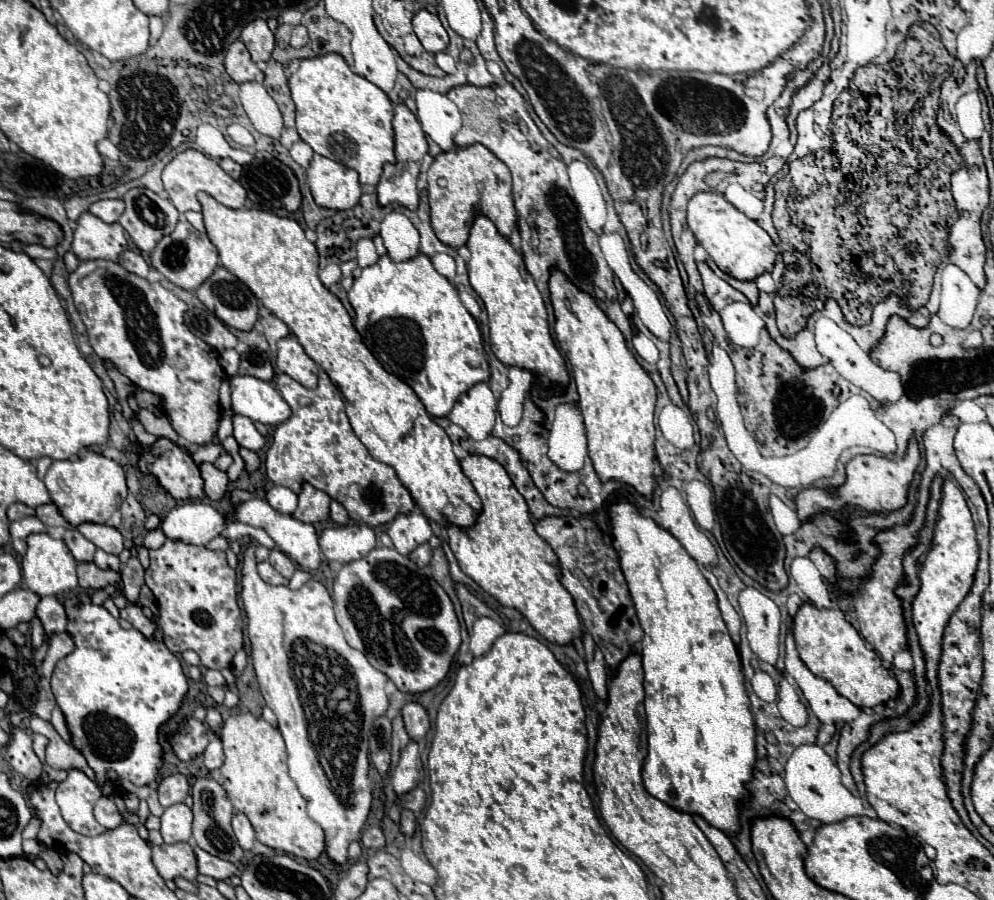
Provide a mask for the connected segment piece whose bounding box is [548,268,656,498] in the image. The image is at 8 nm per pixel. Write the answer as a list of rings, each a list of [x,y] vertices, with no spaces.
[[[558,268],[548,280],[554,308],[554,332],[572,364],[580,396],[580,412],[588,436],[588,452],[600,480],[620,480],[650,498],[654,488],[654,404],[656,386],[638,364],[618,326],[598,308],[592,296],[574,288]]]

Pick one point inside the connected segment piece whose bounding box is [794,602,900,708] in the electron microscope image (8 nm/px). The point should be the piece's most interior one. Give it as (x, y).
(831, 647)

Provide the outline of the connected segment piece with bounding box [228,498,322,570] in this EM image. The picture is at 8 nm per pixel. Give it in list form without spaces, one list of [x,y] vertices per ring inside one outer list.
[[[248,500],[248,504],[240,506],[238,512],[232,512],[228,516],[234,516],[238,522],[244,522],[244,524],[250,524],[250,526],[258,526],[262,530],[268,532],[268,536],[276,542],[276,546],[294,562],[298,564],[302,570],[314,570],[318,568],[320,560],[322,560],[322,554],[320,554],[320,546],[318,546],[318,536],[312,528],[312,524],[306,524],[306,522],[300,522],[300,520],[294,520],[292,516],[282,516],[280,512],[274,512],[274,508],[270,508],[270,504],[266,504],[264,500]]]

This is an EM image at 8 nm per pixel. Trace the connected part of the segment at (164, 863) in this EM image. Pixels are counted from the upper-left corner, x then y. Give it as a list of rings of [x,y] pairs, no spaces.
[[[188,842],[152,846],[152,862],[164,880],[174,880],[176,876],[196,880],[198,876],[194,850]]]

